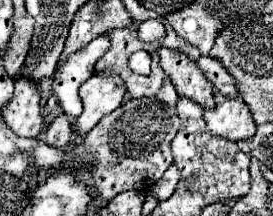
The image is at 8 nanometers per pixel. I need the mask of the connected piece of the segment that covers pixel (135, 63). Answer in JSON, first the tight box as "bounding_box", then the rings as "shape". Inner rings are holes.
{"bounding_box":[129,51,151,75],"shape":[[[137,51],[129,59],[129,67],[139,73],[139,75],[149,75],[149,65],[151,65],[151,55],[147,51]]]}

